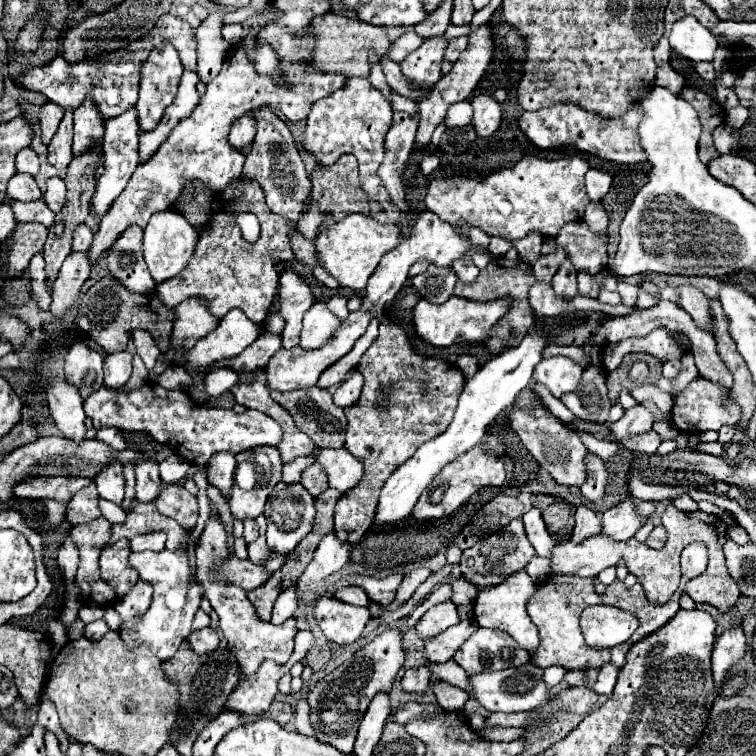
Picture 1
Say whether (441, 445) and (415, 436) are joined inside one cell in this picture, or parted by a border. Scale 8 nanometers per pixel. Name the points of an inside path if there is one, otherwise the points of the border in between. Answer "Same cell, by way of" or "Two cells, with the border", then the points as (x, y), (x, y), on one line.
Two cells, with the border (396, 471), (396, 468), (399, 468), (404, 462), (407, 462), (414, 456), (416, 450), (424, 442), (433, 440), (448, 429), (456, 409)

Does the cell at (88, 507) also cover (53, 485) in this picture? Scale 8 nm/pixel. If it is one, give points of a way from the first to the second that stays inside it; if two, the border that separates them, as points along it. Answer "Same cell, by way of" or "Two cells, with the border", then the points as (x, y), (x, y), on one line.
Two cells, with the border (67, 505), (76, 492), (82, 491), (93, 481)

